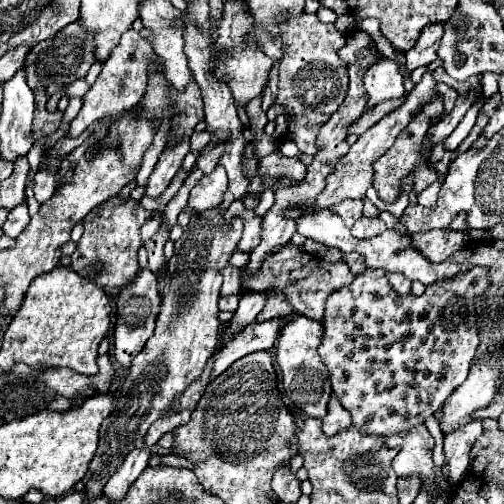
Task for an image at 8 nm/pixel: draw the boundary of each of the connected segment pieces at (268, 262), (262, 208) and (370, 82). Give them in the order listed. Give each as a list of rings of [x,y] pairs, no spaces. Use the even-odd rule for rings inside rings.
[[[286,244],[280,250],[268,254],[262,262],[262,266],[256,272],[250,272],[248,268],[240,270],[240,282],[242,286],[258,292],[258,290],[268,290],[268,288],[276,288],[280,290],[288,304],[308,316],[314,318],[318,322],[322,322],[322,310],[324,310],[324,300],[328,298],[328,294],[336,288],[346,286],[348,282],[354,280],[354,274],[350,272],[348,264],[344,264],[342,260],[338,262],[326,262],[322,258],[314,258],[310,256],[304,248],[296,248],[294,244]]]
[[[268,188],[266,189],[260,196],[259,203],[255,208],[255,214],[257,216],[264,216],[266,212],[273,206],[274,204],[274,194],[273,191]]]
[[[384,58],[382,62],[370,66],[370,70],[364,74],[364,88],[366,88],[366,112],[384,100],[402,98],[406,90],[402,84],[398,62]]]

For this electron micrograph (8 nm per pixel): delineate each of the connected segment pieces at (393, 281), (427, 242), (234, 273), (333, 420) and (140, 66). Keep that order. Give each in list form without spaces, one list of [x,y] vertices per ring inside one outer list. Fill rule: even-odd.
[[[386,274],[386,278],[388,278],[390,286],[394,286],[394,290],[396,290],[398,294],[410,294],[412,282],[410,282],[406,276],[402,276],[402,274]]]
[[[430,230],[430,232],[418,232],[410,234],[414,246],[426,254],[432,262],[442,262],[450,258],[450,254],[456,254],[462,250],[468,242],[470,236],[468,232],[456,232],[456,230]]]
[[[226,266],[222,270],[224,274],[224,284],[220,288],[220,294],[222,296],[230,296],[230,294],[238,294],[240,292],[240,282],[238,282],[238,268],[232,268],[232,266]]]
[[[332,396],[330,402],[328,402],[328,412],[326,412],[326,416],[322,418],[322,430],[324,430],[324,434],[326,434],[326,436],[334,436],[336,432],[344,430],[344,428],[350,426],[350,424],[352,424],[350,414],[346,412],[346,408],[340,406],[338,398]]]
[[[128,30],[126,34],[122,34],[118,50],[110,54],[110,58],[104,62],[102,72],[98,74],[98,80],[82,96],[82,108],[78,116],[70,122],[68,136],[78,138],[92,122],[110,114],[118,114],[118,110],[130,110],[130,106],[134,106],[134,102],[142,98],[142,90],[146,90],[146,70],[150,62],[156,62],[152,44],[146,38],[142,38],[136,30]],[[118,90],[122,90],[122,94],[118,94]]]

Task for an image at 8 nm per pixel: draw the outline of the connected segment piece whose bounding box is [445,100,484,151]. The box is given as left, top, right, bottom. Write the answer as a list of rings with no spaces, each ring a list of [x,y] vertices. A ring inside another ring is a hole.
[[[480,100],[474,104],[464,115],[455,130],[446,139],[445,146],[446,150],[456,150],[462,141],[469,135],[471,129],[476,123],[477,115],[480,111],[480,106],[484,104],[484,100]]]

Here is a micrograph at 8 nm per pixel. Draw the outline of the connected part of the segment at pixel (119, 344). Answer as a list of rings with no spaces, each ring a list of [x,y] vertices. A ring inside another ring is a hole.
[[[140,268],[138,274],[134,276],[134,280],[118,292],[118,296],[116,296],[116,310],[118,312],[116,312],[116,328],[114,328],[114,358],[124,368],[130,366],[134,356],[144,348],[146,340],[152,336],[154,322],[156,322],[158,312],[160,312],[160,304],[162,304],[162,296],[158,290],[158,280],[146,268]]]

